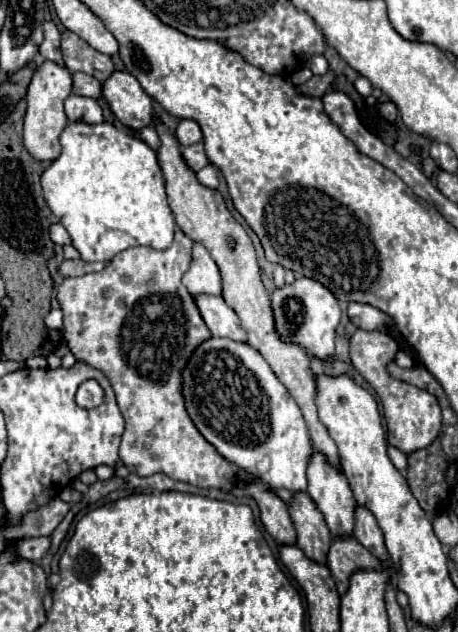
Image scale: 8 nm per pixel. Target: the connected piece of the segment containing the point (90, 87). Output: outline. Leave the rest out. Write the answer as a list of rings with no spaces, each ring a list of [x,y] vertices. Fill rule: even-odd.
[[[73,73],[73,93],[85,95],[85,97],[101,97],[101,83],[85,73]]]

